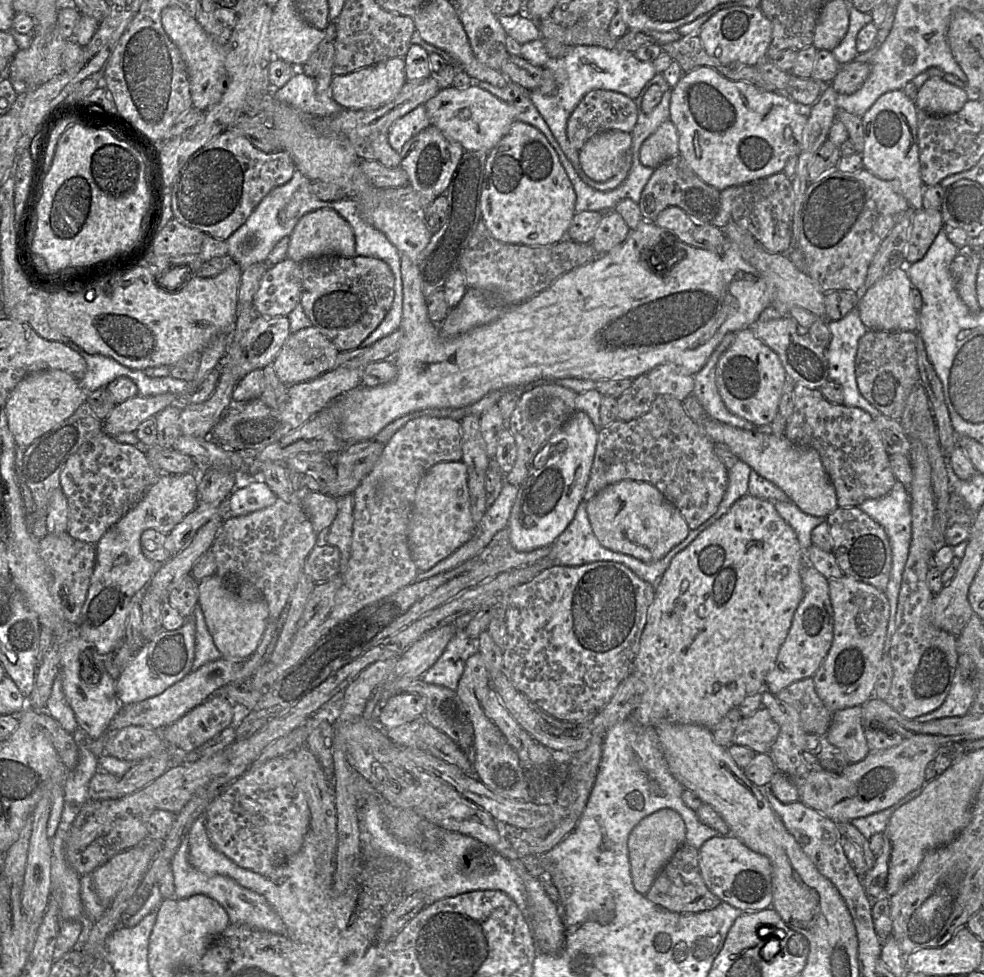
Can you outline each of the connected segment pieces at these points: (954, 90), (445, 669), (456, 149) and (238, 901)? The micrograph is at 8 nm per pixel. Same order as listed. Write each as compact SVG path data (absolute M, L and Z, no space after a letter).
M929 77L918 89L915 106L931 115L950 115L959 112L968 100L965 90L942 78Z
M458 629L438 660L423 674L430 684L456 691L467 660L479 652L478 639L470 638L464 629Z
M431 124L404 144L400 151L400 166L408 175L408 183L421 195L423 210L436 197L445 194L463 152L464 149L460 143L448 139Z
M184 836L176 849L171 861L171 869L174 876L176 898L183 899L195 894L207 895L215 899L226 910L230 923L244 924L251 928L285 935L284 922L262 894L241 886L228 876L201 872L190 863L187 836Z

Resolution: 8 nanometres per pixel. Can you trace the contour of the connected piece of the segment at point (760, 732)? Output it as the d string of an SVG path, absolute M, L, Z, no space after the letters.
M761 706L752 715L742 717L733 736L733 744L746 746L755 753L769 753L779 734L779 725L767 708Z

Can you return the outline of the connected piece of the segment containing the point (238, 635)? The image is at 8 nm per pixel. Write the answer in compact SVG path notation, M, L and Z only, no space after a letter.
M215 573L199 582L198 604L203 611L213 641L223 658L233 662L242 662L252 656L269 621L269 609L264 599L246 600L242 598L237 593L233 581Z

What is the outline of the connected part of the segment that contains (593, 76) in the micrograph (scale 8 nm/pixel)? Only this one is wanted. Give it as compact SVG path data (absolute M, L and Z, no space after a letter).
M575 45L561 58L549 58L544 64L555 76L557 92L547 95L539 90L530 91L531 101L549 126L552 134L561 146L563 152L573 165L584 183L598 191L611 191L617 188L627 177L630 170L630 157L625 158L619 173L606 182L596 182L590 179L581 169L579 151L570 144L567 133L567 121L586 93L592 89L603 89L618 92L635 100L645 84L655 75L656 70L652 62L640 61L632 52L625 50L606 49L597 45Z

